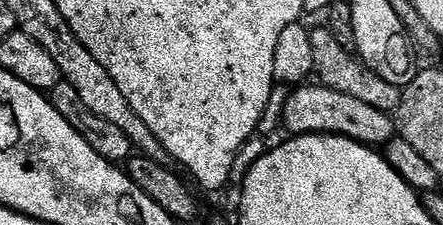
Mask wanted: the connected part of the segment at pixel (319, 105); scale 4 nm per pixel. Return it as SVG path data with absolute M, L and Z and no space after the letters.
M306 83L294 88L288 94L281 119L284 128L289 128L293 135L324 133L334 137L349 137L352 141L370 147L384 147L395 136L395 121L390 114L320 83Z

